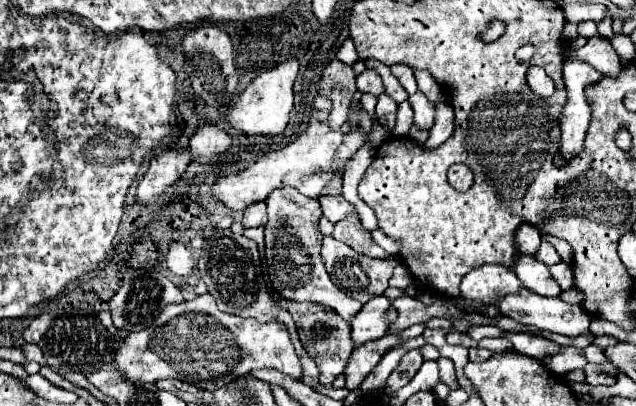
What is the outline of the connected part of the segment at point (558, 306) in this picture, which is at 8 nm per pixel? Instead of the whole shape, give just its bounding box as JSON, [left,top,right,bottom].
[497,288,591,336]

